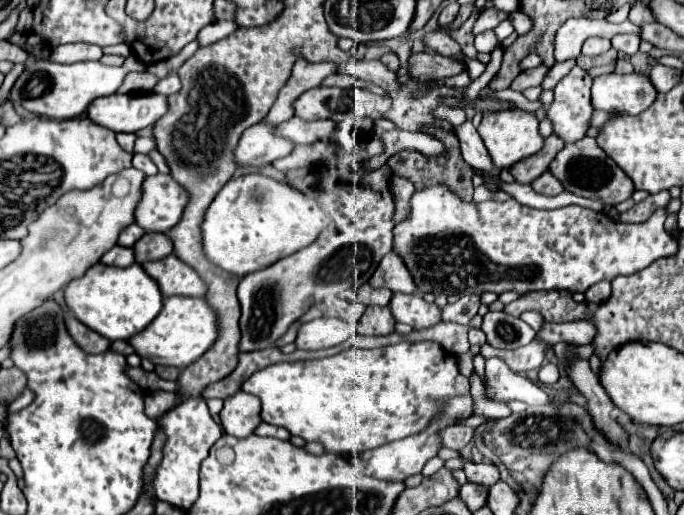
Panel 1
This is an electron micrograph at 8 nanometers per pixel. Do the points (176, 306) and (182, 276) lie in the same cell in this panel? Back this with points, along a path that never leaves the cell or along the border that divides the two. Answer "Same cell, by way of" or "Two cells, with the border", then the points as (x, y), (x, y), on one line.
Two cells, with the border (164, 298), (172, 296), (204, 298)

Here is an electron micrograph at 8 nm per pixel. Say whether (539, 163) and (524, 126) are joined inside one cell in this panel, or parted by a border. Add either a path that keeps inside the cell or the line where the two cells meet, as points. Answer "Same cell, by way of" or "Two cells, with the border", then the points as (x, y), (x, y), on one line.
Two cells, with the border (508, 169), (517, 161), (525, 160), (527, 157), (538, 153), (544, 147), (544, 139)

